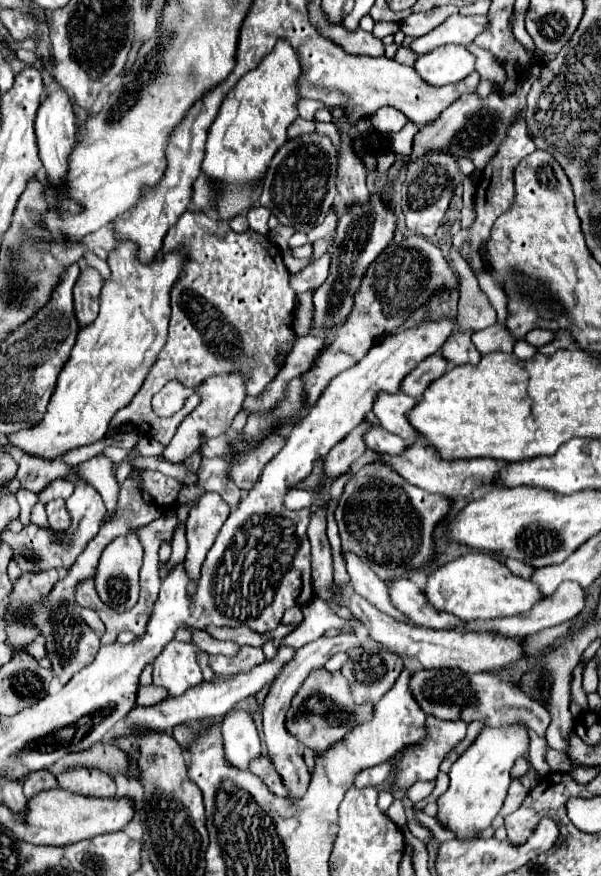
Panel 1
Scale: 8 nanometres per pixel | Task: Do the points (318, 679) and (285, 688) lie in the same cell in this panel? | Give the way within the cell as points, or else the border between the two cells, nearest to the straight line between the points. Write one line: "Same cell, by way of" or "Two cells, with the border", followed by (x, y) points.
Two cells, with the border (286, 728), (286, 713), (291, 705), (293, 696), (299, 691), (303, 682), (305, 682), (307, 676), (313, 670), (325, 667)

